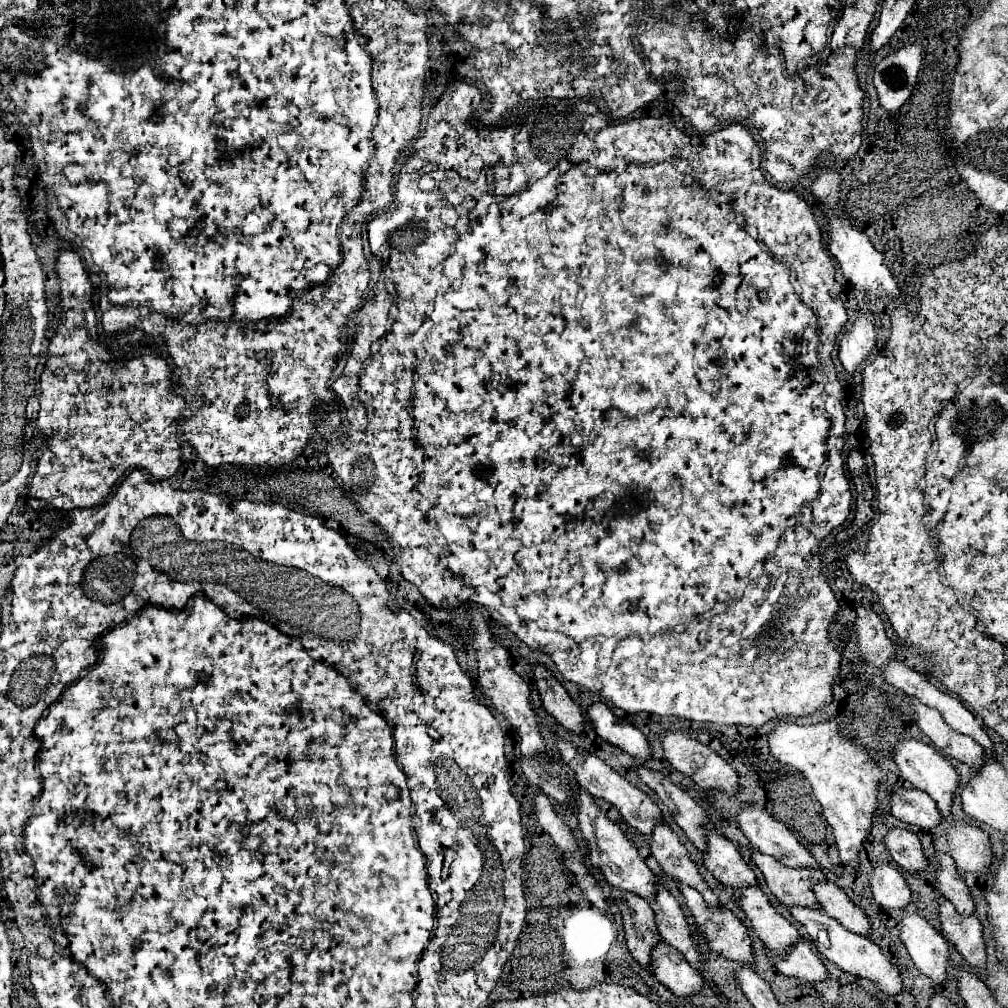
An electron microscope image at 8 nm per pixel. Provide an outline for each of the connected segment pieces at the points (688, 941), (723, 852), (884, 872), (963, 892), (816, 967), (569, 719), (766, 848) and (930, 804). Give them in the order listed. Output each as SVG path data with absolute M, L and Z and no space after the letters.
M661 884L657 886L657 896L655 900L649 902L651 908L655 910L655 918L657 918L657 928L661 932L661 938L671 944L673 948L677 948L685 960L701 970L699 966L699 950L697 946L693 944L693 938L691 938L691 930L689 930L689 924L685 922L685 914L677 902L675 896L671 896Z
M715 830L707 832L707 840L709 850L703 854L703 864L721 884L733 890L757 884L755 872L747 866L747 862L743 860L743 856L731 840L719 836Z
M877 866L873 870L871 890L873 890L875 900L883 908L893 908L893 910L903 910L913 898L901 872L891 866Z
M939 852L937 854L937 860L941 864L937 876L935 876L935 888L947 898L953 902L955 910L963 916L971 916L975 912L975 902L973 902L973 896L965 884L965 880L959 876L957 868L955 868L955 860L949 858L947 854Z
M807 942L795 944L785 960L771 956L771 952L767 952L767 956L785 976L795 976L805 982L825 982L829 976L823 960L809 948Z
M535 666L535 684L539 688L545 710L569 732L581 734L585 728L585 716L581 708L569 698L567 690L555 680L545 666Z
M745 804L735 818L759 852L777 858L789 868L821 868L811 852L787 830L787 826L773 820L763 808Z
M895 786L891 794L891 814L919 828L933 828L941 824L941 814L935 806L935 800L917 788Z

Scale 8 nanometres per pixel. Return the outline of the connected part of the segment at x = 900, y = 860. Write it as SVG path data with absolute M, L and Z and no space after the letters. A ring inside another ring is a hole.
M893 828L885 836L885 844L893 856L893 860L907 870L909 874L921 874L929 866L929 858L923 854L921 840L917 834L901 828Z

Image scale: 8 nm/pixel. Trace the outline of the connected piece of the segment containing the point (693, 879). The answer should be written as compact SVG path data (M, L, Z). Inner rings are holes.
M661 824L655 826L651 840L651 854L671 878L695 888L703 896L709 908L723 908L715 892L709 890L709 884L699 874L697 864L689 858L685 844L669 826L661 826Z

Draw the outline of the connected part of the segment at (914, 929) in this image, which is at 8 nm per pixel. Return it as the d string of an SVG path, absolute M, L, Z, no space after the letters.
M907 914L897 924L901 940L905 942L915 966L929 976L937 986L947 982L949 966L949 944L931 924L927 924L919 914Z

